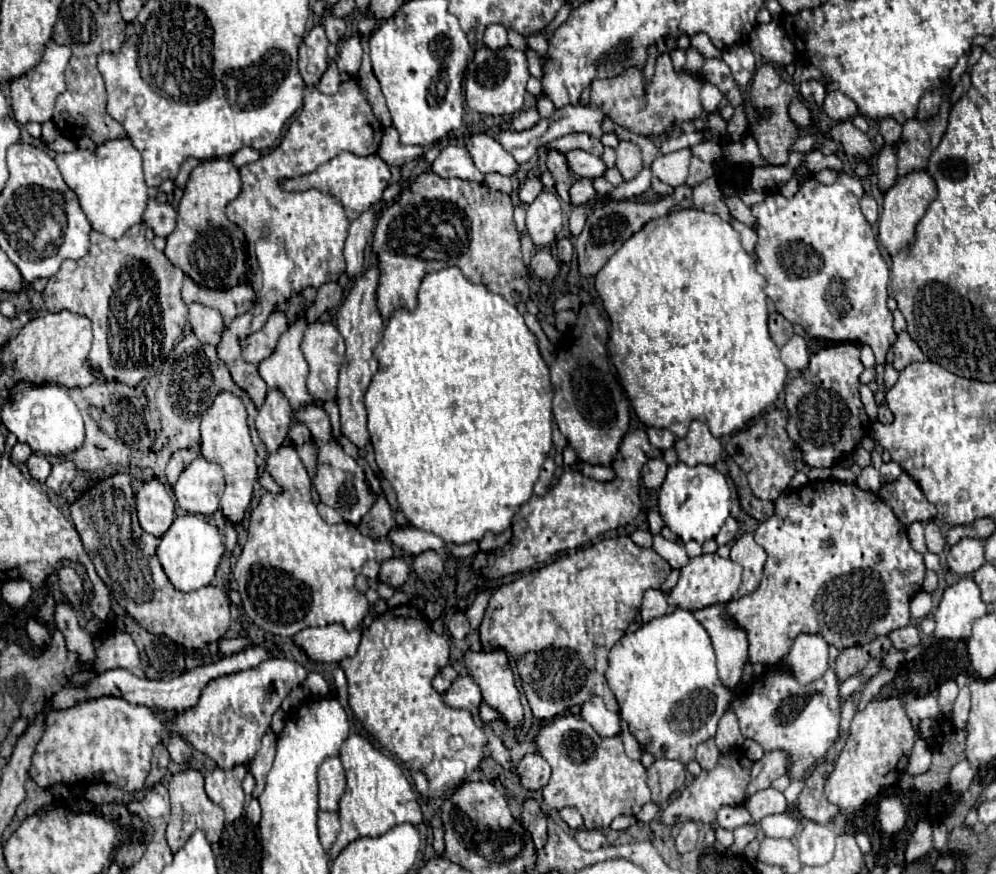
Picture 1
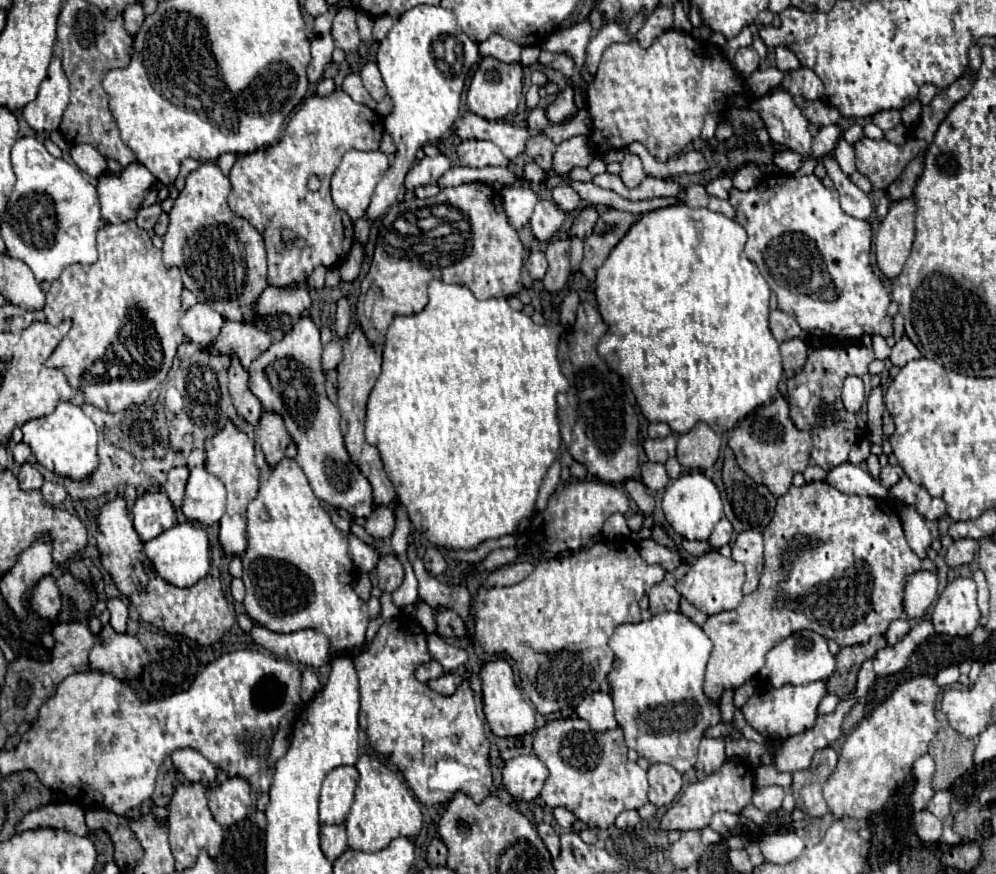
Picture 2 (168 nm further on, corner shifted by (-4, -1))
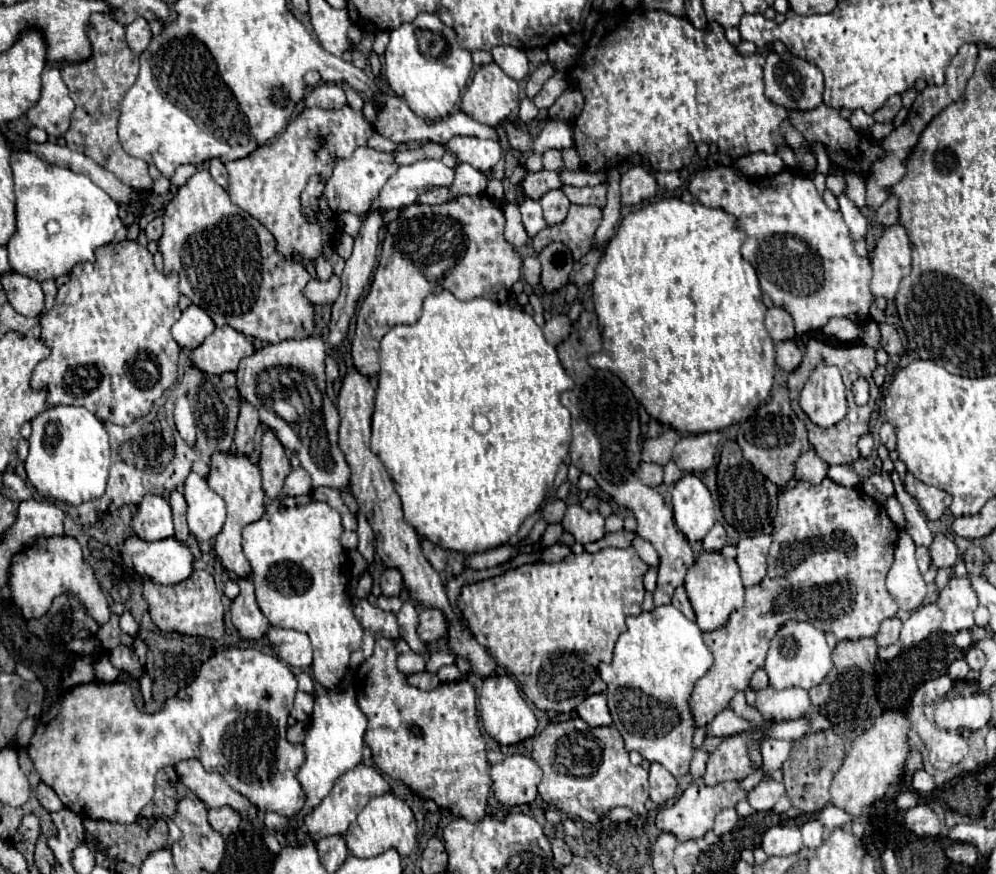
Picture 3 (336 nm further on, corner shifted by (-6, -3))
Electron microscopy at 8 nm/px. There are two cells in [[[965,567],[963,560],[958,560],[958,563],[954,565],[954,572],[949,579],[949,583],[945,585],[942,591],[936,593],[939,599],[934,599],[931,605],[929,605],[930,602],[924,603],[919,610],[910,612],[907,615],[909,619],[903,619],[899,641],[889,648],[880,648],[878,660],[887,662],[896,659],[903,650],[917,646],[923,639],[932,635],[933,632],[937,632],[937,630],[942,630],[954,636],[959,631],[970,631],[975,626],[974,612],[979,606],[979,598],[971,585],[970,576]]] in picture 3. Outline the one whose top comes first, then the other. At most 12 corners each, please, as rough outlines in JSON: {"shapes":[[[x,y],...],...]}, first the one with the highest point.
{"shapes":[[[958,560],[934,599],[940,630],[951,636],[975,626],[979,598]],[[935,602],[924,603],[903,619],[899,641],[878,650],[892,661],[940,630],[943,614]]]}

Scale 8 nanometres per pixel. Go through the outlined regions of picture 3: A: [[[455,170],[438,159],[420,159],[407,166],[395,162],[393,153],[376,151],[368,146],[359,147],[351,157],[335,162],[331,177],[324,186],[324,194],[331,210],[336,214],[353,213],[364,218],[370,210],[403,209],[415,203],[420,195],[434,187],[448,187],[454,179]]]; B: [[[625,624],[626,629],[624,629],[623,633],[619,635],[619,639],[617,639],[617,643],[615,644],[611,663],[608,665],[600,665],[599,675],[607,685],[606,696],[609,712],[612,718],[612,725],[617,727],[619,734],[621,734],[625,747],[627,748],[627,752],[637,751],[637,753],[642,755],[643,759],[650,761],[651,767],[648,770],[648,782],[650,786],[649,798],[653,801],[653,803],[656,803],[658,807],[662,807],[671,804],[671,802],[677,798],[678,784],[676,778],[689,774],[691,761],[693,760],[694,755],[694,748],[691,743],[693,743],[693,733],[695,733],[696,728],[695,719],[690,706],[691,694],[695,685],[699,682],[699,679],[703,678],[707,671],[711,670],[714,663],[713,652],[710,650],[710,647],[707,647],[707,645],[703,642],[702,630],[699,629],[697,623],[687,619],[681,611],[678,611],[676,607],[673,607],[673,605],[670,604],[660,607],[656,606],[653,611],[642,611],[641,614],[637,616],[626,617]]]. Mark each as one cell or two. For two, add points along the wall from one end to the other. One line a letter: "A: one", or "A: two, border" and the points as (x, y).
A: two, border (400, 166), (381, 187), (370, 205), (371, 209)
B: two, border (651, 763), (658, 762), (676, 777)

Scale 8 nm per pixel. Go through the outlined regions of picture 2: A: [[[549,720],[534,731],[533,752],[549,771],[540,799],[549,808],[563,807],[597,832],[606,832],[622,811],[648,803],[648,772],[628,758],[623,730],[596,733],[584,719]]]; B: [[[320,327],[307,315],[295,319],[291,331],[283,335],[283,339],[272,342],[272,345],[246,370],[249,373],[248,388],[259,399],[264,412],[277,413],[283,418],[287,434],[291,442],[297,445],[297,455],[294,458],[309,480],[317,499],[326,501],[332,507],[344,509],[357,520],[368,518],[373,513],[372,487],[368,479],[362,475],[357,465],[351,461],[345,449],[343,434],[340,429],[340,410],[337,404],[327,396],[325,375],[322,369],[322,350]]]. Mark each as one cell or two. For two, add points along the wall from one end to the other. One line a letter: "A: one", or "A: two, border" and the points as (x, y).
A: one
B: one

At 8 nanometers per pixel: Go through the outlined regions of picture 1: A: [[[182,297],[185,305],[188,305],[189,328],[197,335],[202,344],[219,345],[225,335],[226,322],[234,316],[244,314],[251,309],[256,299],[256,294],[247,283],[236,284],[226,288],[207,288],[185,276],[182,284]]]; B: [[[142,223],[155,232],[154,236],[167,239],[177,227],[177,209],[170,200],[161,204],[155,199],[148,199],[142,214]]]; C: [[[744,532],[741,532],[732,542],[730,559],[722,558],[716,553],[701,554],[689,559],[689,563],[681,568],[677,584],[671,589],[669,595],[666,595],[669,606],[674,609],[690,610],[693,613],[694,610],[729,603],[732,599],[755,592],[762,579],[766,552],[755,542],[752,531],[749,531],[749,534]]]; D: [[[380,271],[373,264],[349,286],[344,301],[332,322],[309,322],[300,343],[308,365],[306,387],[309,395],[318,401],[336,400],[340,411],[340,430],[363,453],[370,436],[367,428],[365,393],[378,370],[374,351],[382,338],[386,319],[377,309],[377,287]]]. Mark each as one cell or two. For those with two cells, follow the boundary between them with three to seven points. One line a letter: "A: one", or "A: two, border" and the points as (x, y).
A: two, border (187, 304), (198, 302), (214, 307), (222, 315), (225, 322)
B: one
C: two, border (730, 560), (742, 568), (741, 581), (733, 594), (734, 598)
D: two, border (334, 320), (345, 347), (344, 360), (338, 369), (336, 399)

